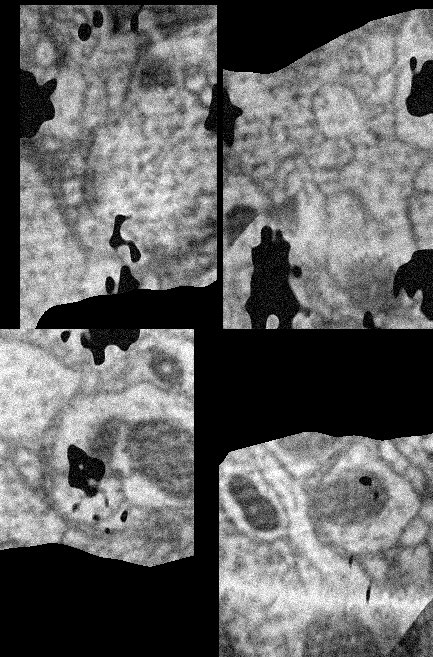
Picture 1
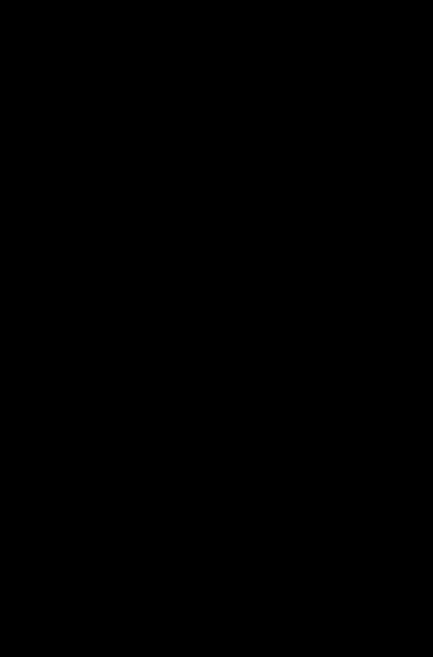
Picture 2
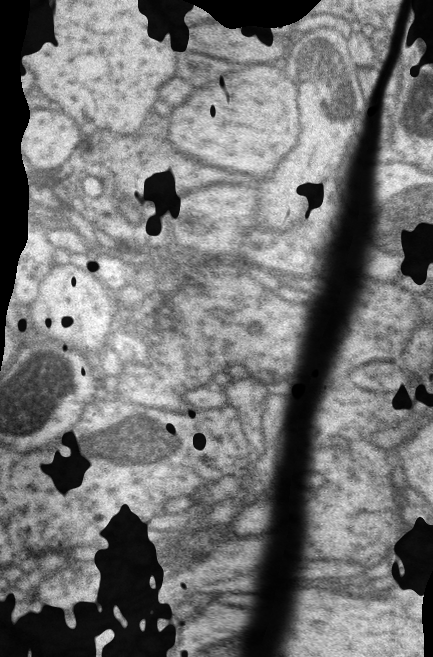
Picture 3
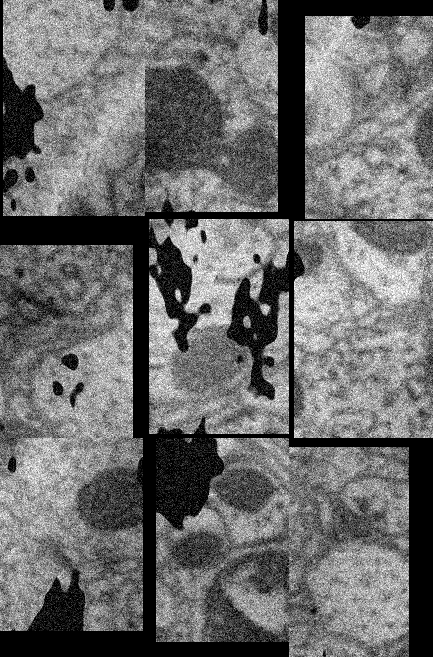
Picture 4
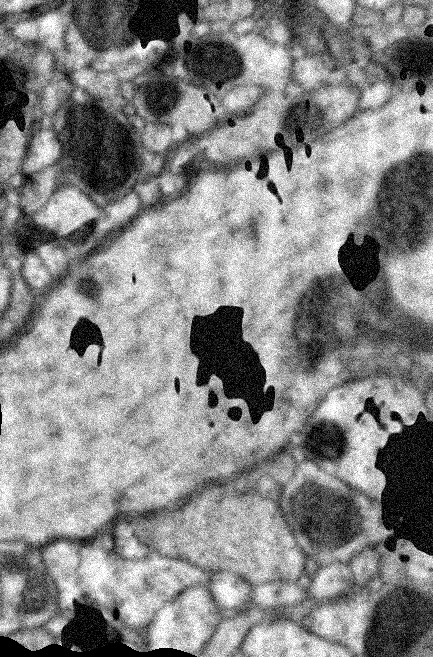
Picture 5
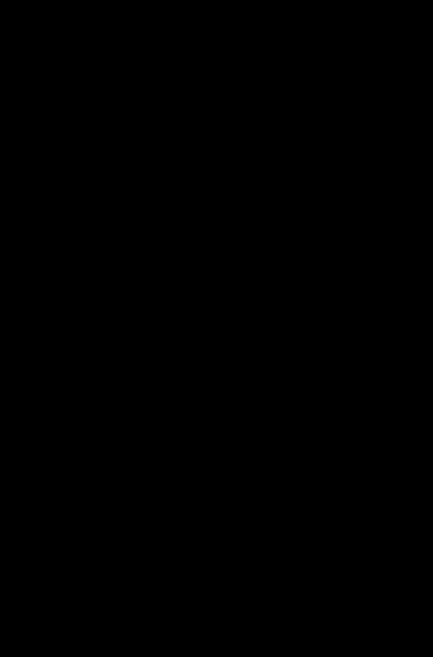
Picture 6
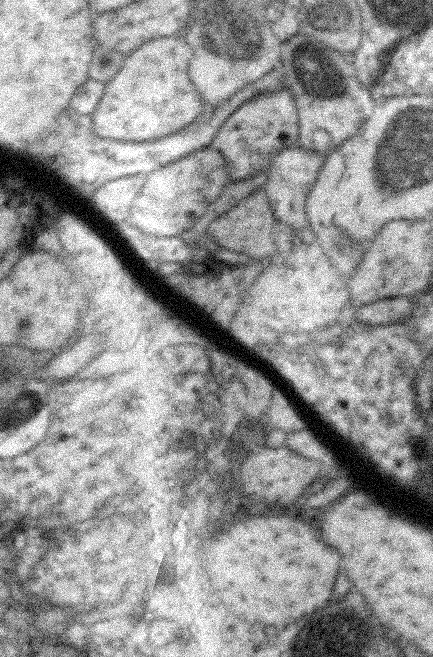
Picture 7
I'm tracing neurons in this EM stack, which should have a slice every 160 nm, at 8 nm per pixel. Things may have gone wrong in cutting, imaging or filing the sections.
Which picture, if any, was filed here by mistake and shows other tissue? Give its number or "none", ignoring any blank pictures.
5

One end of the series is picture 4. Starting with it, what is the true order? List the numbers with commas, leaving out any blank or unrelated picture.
4, 1, 7, 3

